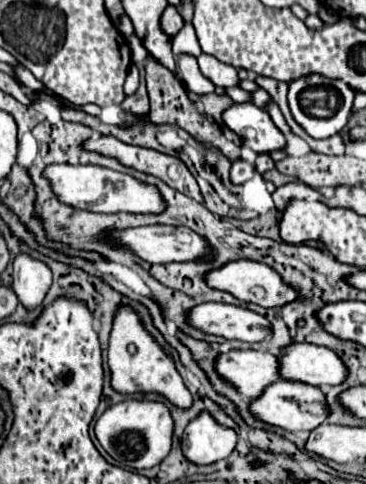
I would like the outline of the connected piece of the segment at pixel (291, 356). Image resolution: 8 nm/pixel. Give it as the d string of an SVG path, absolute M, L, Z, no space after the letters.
M288 344L278 354L278 374L284 380L304 382L312 386L334 386L346 378L342 360L324 346Z

